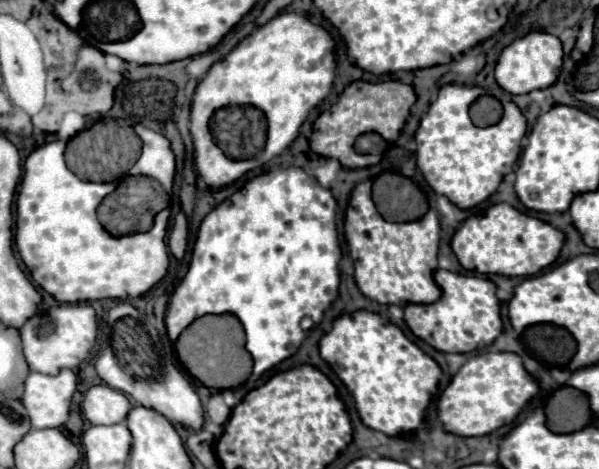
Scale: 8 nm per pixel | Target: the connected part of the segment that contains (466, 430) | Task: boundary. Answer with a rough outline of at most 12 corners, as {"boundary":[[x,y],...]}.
{"boundary":[[516,353],[470,357],[438,399],[444,431],[488,435],[538,393]]}

